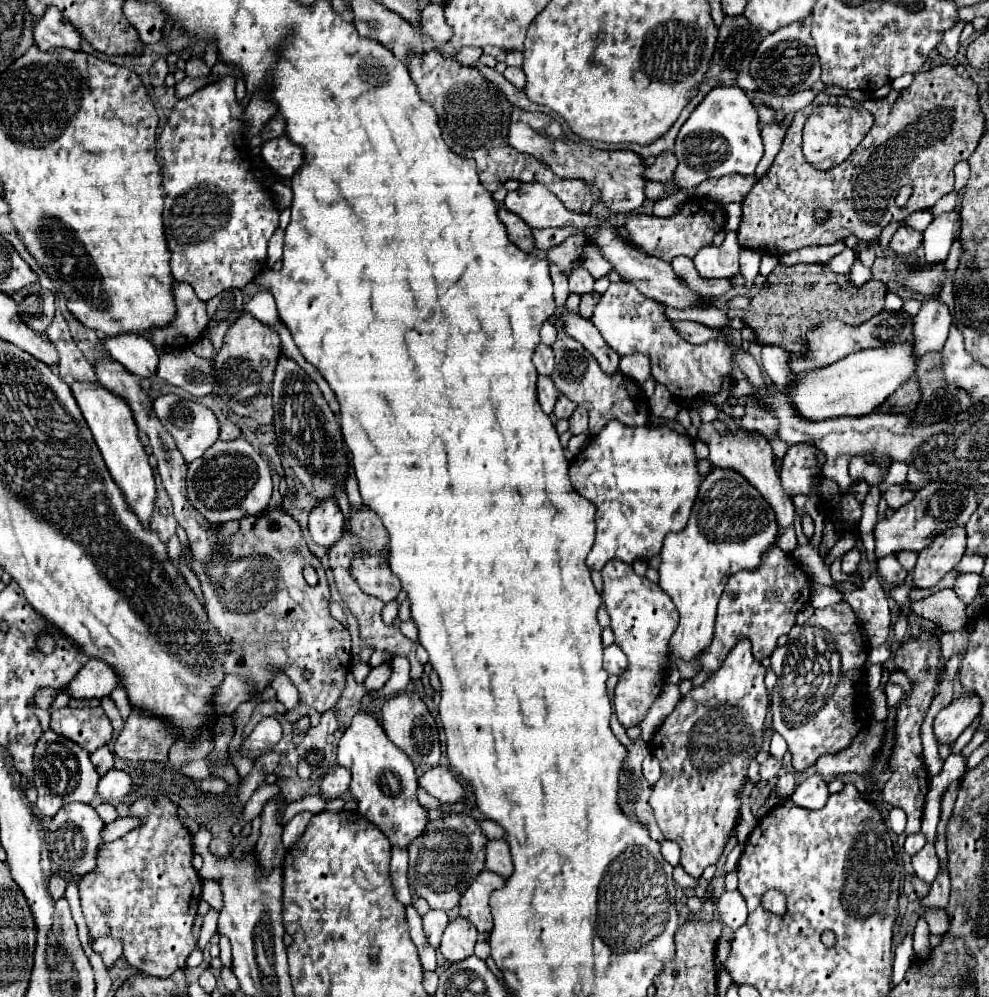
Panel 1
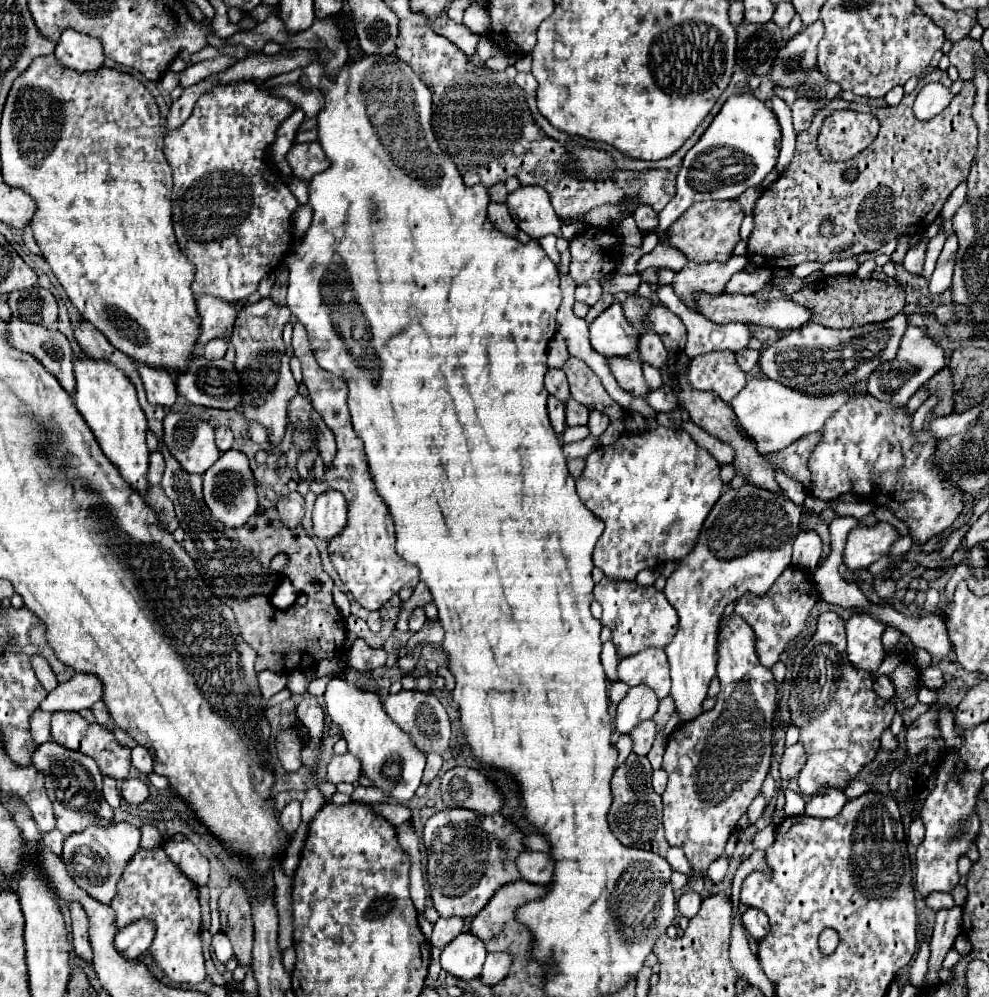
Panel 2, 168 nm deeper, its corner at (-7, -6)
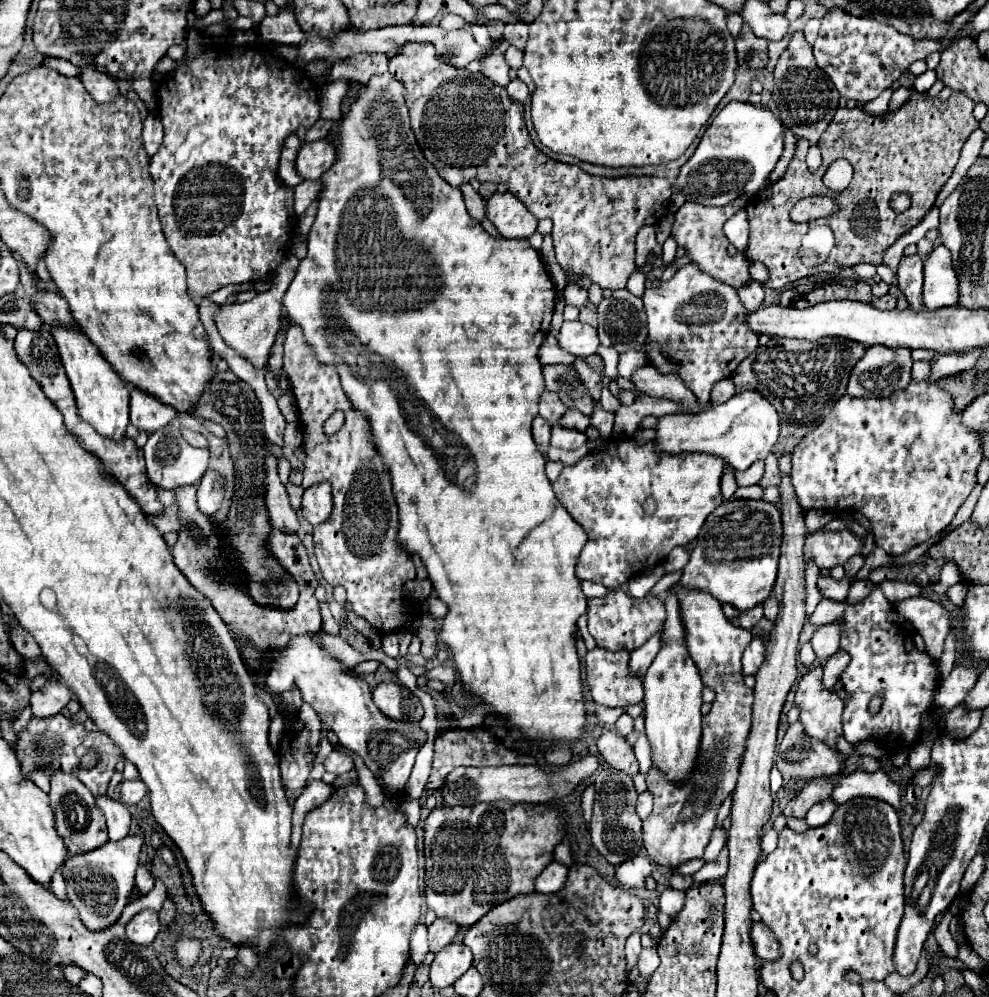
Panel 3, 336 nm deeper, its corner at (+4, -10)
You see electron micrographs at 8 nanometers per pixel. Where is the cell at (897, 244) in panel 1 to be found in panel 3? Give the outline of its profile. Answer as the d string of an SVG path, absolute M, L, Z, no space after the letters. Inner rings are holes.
M902 256L898 264L898 288L906 296L912 310L922 310L922 258L916 256Z

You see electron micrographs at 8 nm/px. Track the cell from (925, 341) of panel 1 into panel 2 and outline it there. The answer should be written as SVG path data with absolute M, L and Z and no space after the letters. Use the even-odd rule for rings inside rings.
M909 326L899 352L895 356L895 360L881 364L867 380L867 390L871 396L875 396L881 402L887 404L895 404L895 408L903 408L907 404L907 400L923 386L927 384L927 380L937 374L941 368L945 366L945 350L939 346L939 342L927 334L927 330L919 328L919 326Z

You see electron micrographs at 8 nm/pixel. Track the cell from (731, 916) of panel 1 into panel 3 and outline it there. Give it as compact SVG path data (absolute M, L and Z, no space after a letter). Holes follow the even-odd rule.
M762 922L752 924L752 942L754 942L754 950L756 950L758 958L762 958L762 960L780 958L780 944L776 944L776 936L772 934L772 930L766 924L762 924Z

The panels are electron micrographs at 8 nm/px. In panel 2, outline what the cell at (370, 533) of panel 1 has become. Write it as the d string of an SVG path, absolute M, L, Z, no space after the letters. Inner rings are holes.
M295 322L293 326L293 350L295 350L295 356L301 360L303 384L309 390L313 408L319 412L327 428L335 434L335 442L337 442L337 456L331 468L327 468L323 482L315 482L315 480L311 482L311 490L315 494L321 494L325 490L339 490L345 496L349 506L347 526L339 536L335 536L329 542L329 556L339 578L345 582L347 590L355 596L355 600L367 610L379 610L393 594L399 594L403 586L417 586L419 570L407 564L395 552L393 520L387 512L387 506L373 490L363 442L359 442L351 426L349 408L347 408L347 384L339 376L333 376L331 372L315 364L315 358L307 344L307 332L299 322Z

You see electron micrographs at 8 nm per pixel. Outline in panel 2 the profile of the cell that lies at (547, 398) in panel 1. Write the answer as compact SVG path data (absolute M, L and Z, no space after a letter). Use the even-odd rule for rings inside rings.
M549 396L549 402L547 402L547 410L549 410L549 420L551 420L551 426L557 434L561 434L565 430L565 404L555 400L555 396Z

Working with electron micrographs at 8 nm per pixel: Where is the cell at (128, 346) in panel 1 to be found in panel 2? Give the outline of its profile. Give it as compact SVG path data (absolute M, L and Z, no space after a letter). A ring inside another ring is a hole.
M135 362L135 366L139 368L139 376L143 380L147 400L151 404L161 404L163 408L173 406L177 398L173 374L165 368L147 368L147 364L139 364L139 362Z

